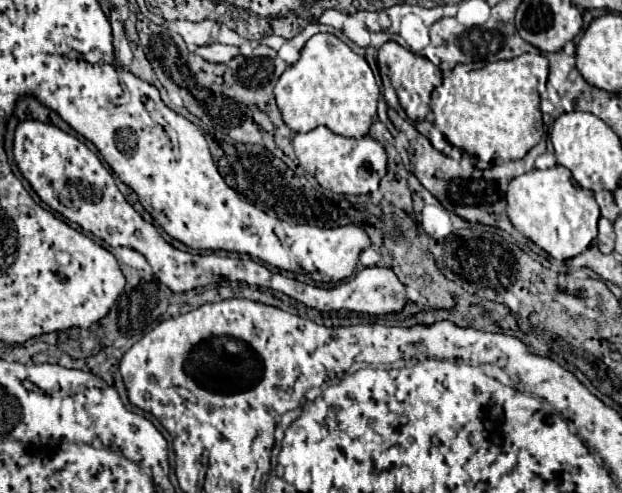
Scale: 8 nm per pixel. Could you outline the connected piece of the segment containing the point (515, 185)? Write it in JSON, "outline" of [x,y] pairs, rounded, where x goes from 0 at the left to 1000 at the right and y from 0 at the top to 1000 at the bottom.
{"outline":[[[892,335],[876,347],[857,343],[828,359],[815,387],[815,436],[831,469],[838,469],[895,529],[928,521],[960,481],[963,416],[957,412],[953,391],[931,379],[921,367],[918,347],[905,335]]]}

